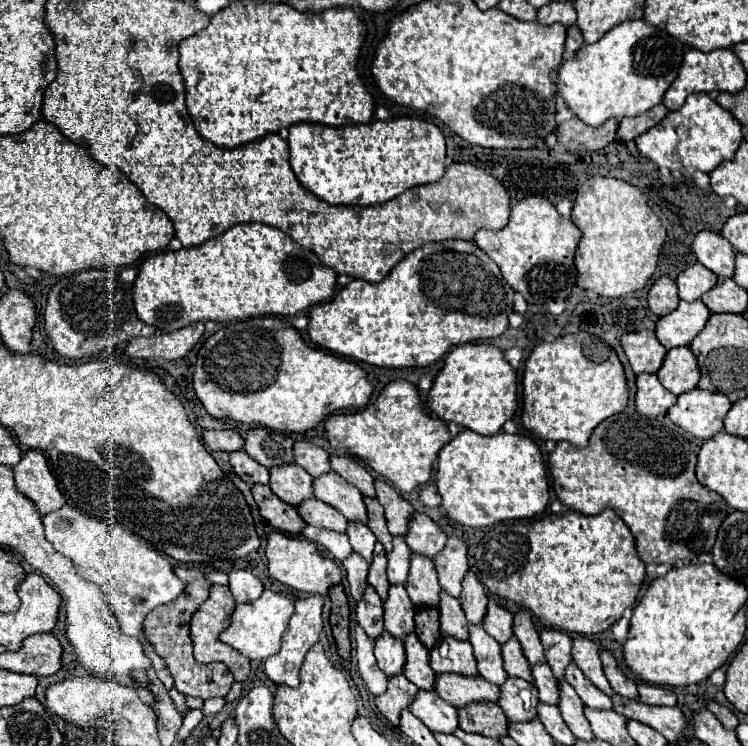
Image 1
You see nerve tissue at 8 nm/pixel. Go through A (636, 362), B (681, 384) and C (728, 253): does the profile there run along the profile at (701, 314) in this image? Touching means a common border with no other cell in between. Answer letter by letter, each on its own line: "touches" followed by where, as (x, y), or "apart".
A: touches (658, 341)
B: touches (678, 347)
C: apart

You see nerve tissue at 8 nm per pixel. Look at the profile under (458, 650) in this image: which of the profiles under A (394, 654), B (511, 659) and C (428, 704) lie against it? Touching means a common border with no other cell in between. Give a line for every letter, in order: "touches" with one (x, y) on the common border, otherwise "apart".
A: apart
B: apart
C: apart

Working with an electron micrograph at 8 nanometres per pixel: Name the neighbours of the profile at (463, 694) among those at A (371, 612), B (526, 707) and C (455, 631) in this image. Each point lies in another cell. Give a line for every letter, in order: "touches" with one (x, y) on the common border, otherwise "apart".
A: apart
B: touches (499, 694)
C: apart

